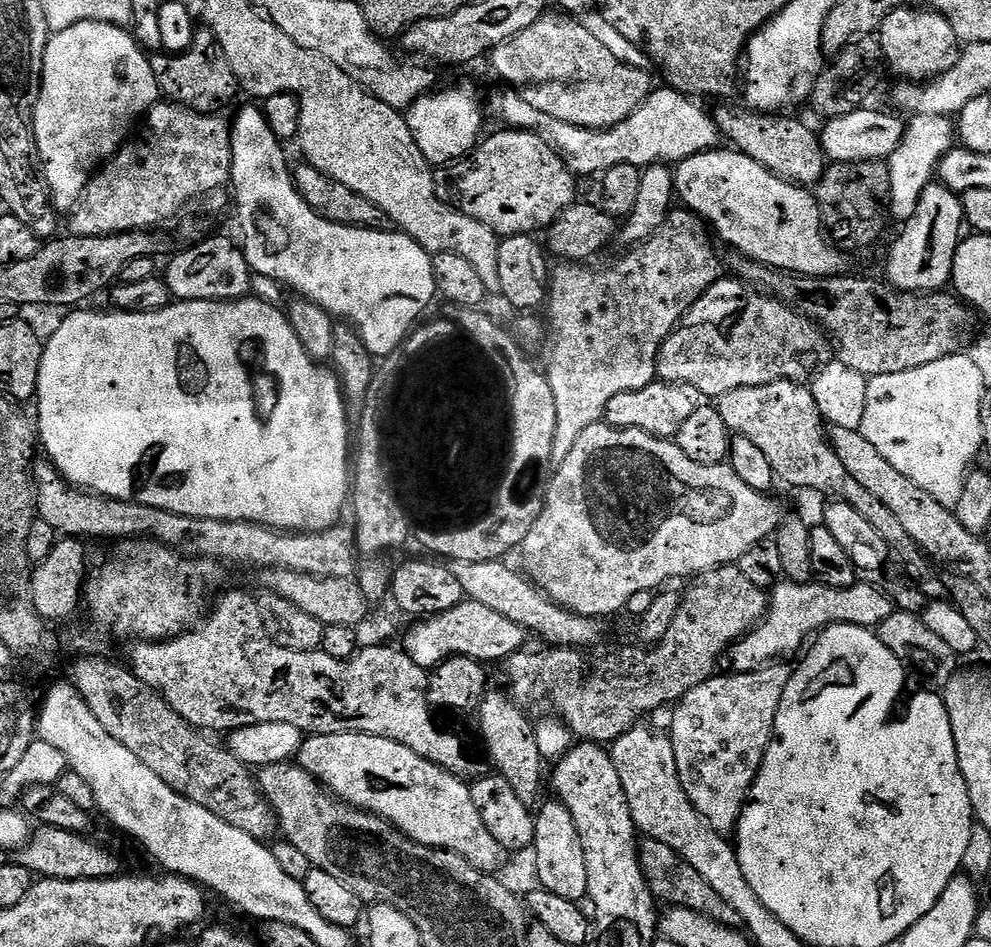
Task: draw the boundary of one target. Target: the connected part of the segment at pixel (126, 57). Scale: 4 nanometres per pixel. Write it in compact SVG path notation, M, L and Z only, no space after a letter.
M83 20L55 33L49 40L44 59L44 81L34 123L36 145L57 209L72 210L79 205L97 169L124 147L133 135L132 127L136 123L139 125L161 99L160 80L147 54L139 39L127 27L109 24L106 20Z

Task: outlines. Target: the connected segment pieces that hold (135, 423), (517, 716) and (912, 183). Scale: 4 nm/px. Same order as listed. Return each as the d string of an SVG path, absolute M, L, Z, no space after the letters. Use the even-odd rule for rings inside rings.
M241 298L239 300L182 300L173 302L166 308L159 308L153 312L111 310L112 312L80 312L84 310L72 310L68 317L56 328L52 337L47 337L44 346L44 361L40 367L40 396L39 407L42 409L42 448L50 452L55 458L55 465L81 489L87 490L98 496L110 496L119 500L136 500L139 504L149 504L155 508L161 508L167 512L177 512L187 516L201 516L202 518L214 518L215 520L253 520L260 524L269 524L285 530L296 532L322 532L325 528L333 527L348 500L348 468L350 472L350 460L348 464L348 416L344 413L346 407L345 393L342 391L342 380L331 368L332 372L323 363L313 359L307 351L303 341L294 334L289 323L289 317L284 312L280 313L272 304L264 300L252 300L253 298Z
M495 690L489 691L479 705L480 728L488 739L488 752L496 759L496 764L501 773L507 776L517 790L522 794L529 794L540 784L540 779L545 779L544 763L546 757L544 749L540 746L534 731L534 724L528 721L528 716L508 696L503 696Z
M913 115L907 123L904 132L904 143L894 150L894 154L887 163L890 170L892 198L890 212L900 222L906 222L918 210L918 202L926 190L926 186L933 183L944 155L954 147L958 132L953 121L947 116ZM912 120L912 122L911 122Z

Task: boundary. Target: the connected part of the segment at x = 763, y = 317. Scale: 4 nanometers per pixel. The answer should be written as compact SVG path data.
M721 278L702 298L698 298L683 321L664 339L658 365L659 379L693 384L704 391L705 397L719 398L746 386L791 380L799 377L800 368L819 369L826 360L824 355L828 352L829 337L815 319L805 316L772 296L759 296L756 292L747 296L738 281Z

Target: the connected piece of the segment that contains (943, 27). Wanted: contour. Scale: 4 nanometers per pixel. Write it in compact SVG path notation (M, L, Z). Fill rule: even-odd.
M927 6L894 10L880 25L878 35L891 71L893 68L900 78L935 78L956 65L958 41L954 26L944 13Z

